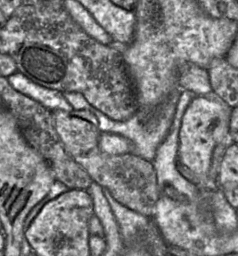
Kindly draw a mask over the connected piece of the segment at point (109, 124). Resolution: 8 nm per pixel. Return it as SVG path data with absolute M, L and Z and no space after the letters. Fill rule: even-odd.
M181 89L173 92L166 102L160 106L148 120L145 119L145 114L143 112L139 112L137 110L133 116L125 121L115 121L110 119L101 111L93 107L85 99L84 95L79 92L65 92L63 93L63 96L74 110L86 110L93 113L98 120L98 128L101 133L114 133L127 138L132 143L132 154L152 163L153 159L155 158L157 148L165 139L172 125L180 94Z

